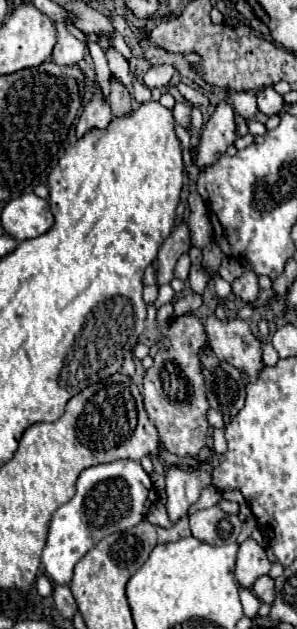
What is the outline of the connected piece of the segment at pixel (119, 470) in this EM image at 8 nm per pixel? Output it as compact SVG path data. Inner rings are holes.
M120 459L88 467L80 473L76 495L56 509L50 521L48 541L42 551L46 577L56 585L66 585L72 579L74 565L106 535L138 525L152 505L154 485L138 461Z

